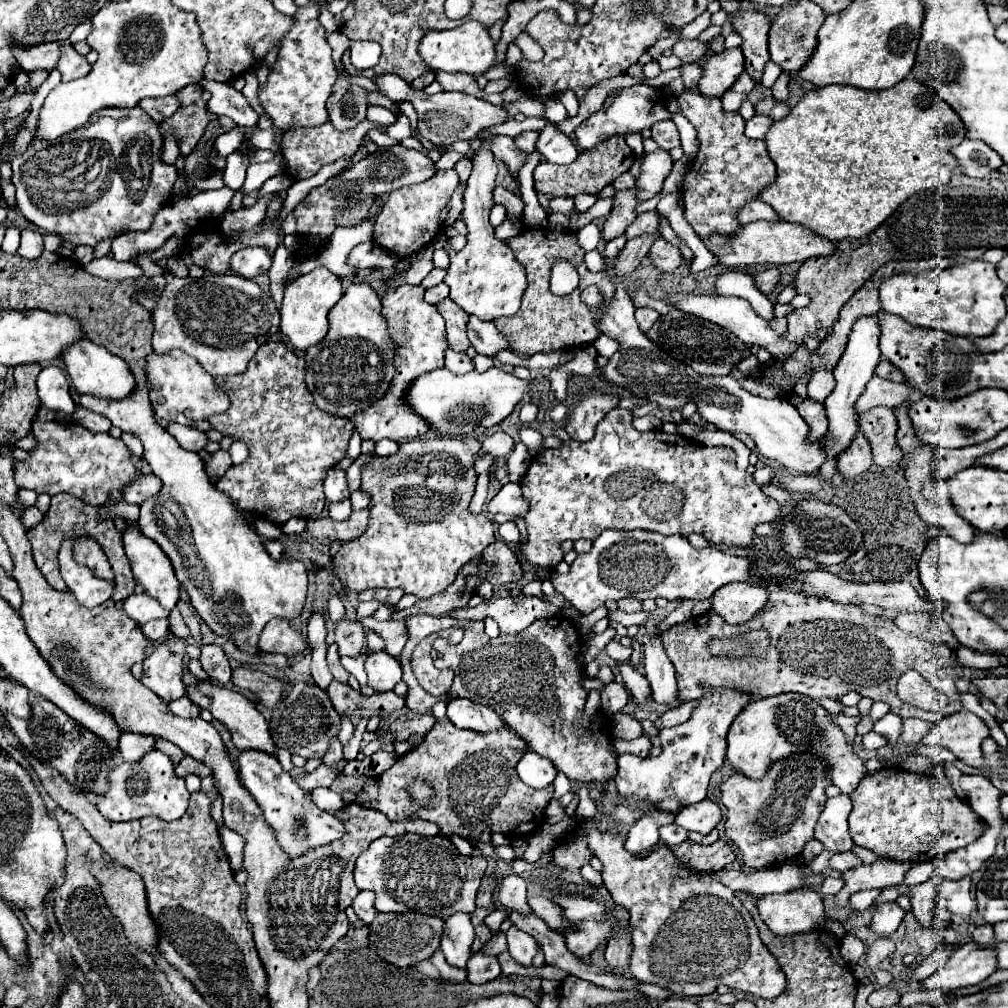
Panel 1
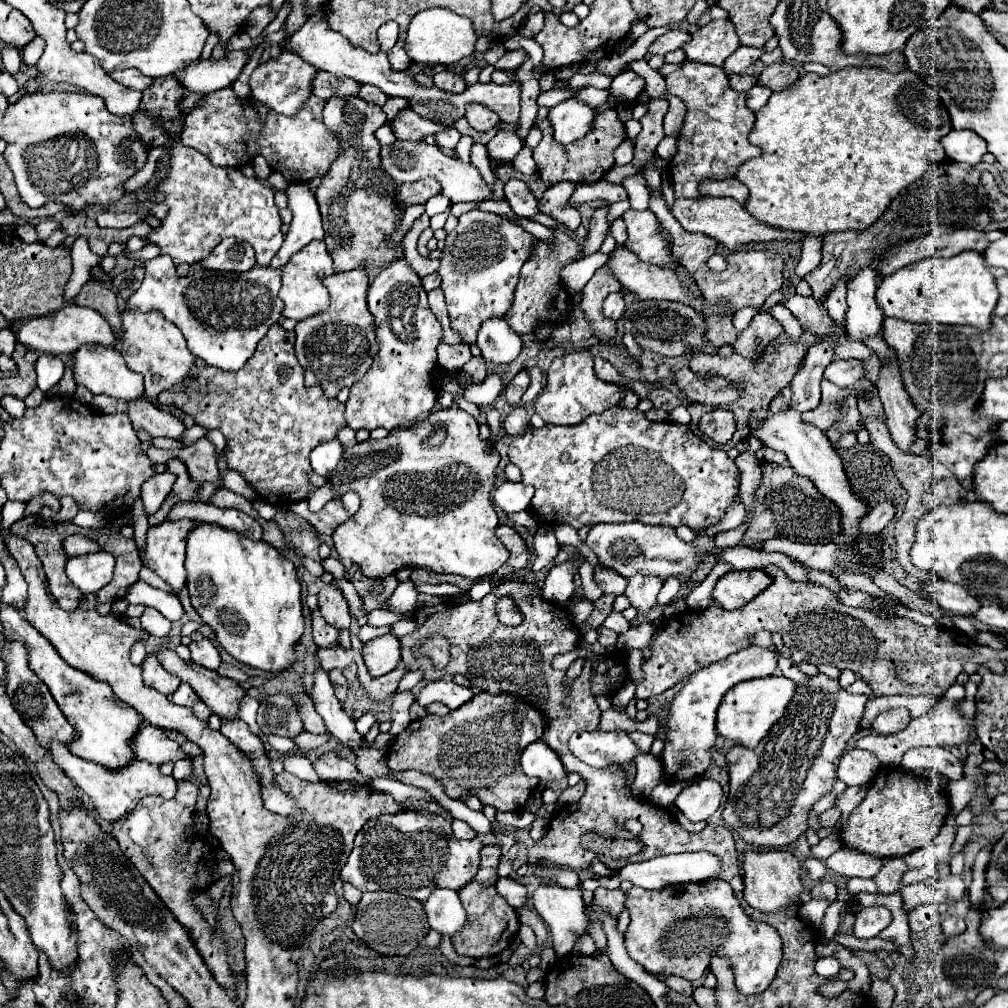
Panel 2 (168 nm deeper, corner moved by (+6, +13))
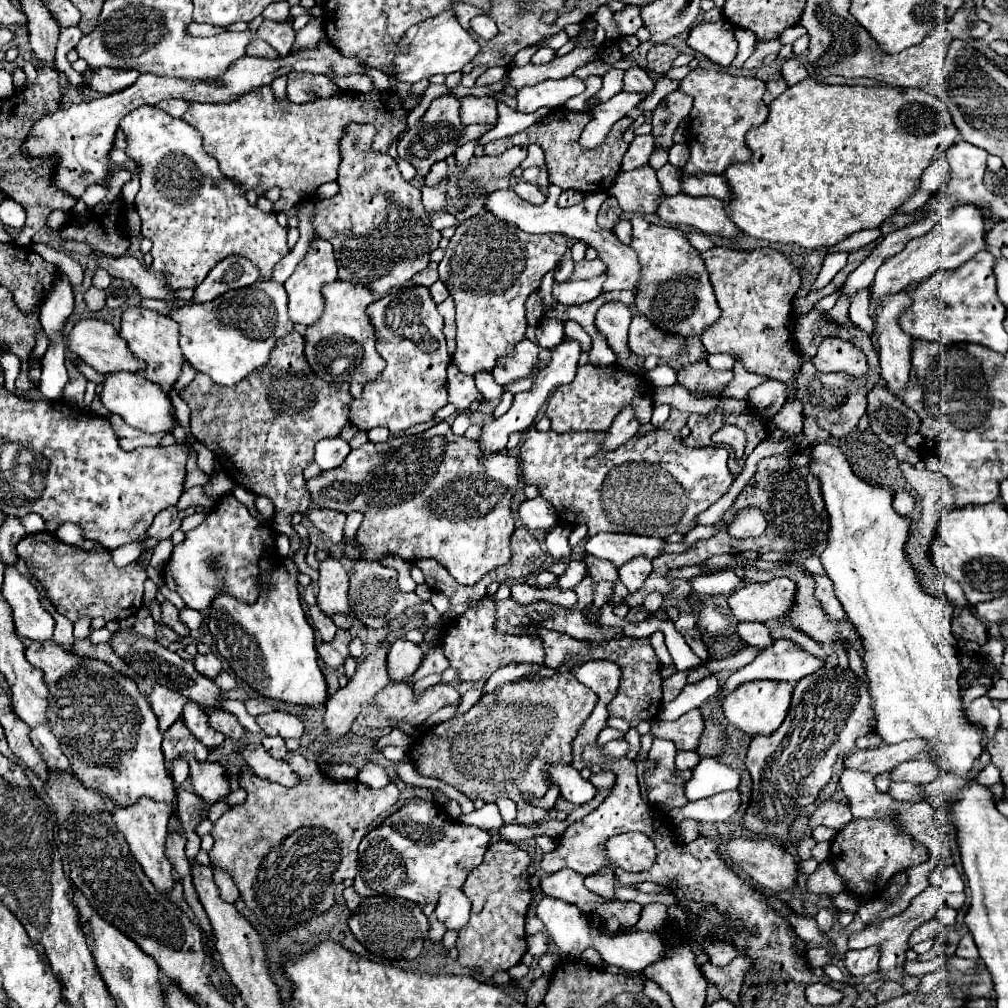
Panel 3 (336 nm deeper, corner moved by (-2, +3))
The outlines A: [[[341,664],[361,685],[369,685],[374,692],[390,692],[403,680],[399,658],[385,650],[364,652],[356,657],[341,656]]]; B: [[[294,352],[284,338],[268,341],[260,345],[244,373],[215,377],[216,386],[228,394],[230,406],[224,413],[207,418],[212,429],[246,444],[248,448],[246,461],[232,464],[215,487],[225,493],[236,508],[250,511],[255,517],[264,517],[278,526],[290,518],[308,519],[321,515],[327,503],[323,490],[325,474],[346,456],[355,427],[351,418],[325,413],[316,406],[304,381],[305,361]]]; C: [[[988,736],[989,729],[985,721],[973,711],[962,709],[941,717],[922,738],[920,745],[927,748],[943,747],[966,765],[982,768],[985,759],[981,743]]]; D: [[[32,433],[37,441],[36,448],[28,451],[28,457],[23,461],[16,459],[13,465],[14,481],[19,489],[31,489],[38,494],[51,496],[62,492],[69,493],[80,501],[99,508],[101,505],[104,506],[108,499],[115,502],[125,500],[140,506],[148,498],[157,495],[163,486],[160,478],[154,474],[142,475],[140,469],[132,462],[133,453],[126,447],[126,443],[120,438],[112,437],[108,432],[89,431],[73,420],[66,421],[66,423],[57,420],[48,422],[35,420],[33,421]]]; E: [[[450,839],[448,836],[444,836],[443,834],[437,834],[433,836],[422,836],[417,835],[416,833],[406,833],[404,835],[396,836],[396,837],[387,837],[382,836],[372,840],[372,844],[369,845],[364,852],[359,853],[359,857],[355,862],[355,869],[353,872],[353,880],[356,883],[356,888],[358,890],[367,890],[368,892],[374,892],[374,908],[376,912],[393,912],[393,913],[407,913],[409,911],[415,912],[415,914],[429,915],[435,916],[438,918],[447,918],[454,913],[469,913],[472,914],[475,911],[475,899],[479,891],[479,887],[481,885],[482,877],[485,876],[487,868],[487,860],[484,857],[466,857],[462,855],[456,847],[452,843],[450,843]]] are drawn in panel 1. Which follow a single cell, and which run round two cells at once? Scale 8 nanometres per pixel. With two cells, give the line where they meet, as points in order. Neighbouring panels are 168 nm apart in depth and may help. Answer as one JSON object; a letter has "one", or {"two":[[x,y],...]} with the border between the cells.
{"A":{"two":[[367,653],[364,660],[366,684]]},"B":"one","C":"one","D":{"two":[[143,475],[131,482],[122,491],[123,499]]},"E":"one"}

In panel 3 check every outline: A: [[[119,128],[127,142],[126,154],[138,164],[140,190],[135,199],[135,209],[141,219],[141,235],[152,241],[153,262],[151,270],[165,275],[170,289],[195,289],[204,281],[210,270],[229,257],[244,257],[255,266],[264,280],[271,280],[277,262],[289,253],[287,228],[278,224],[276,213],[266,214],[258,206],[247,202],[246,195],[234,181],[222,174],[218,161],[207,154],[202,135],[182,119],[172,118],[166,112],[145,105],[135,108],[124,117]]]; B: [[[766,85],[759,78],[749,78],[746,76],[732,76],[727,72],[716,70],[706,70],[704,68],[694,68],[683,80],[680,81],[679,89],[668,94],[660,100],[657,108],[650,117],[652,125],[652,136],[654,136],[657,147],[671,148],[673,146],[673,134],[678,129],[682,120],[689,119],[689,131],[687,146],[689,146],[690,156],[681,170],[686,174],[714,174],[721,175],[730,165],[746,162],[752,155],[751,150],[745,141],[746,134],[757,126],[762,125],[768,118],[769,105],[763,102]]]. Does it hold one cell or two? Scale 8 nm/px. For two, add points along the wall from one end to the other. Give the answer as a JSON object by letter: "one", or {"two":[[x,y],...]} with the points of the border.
{"A":"one","B":{"two":[[678,89],[686,93],[693,100],[688,117]]}}

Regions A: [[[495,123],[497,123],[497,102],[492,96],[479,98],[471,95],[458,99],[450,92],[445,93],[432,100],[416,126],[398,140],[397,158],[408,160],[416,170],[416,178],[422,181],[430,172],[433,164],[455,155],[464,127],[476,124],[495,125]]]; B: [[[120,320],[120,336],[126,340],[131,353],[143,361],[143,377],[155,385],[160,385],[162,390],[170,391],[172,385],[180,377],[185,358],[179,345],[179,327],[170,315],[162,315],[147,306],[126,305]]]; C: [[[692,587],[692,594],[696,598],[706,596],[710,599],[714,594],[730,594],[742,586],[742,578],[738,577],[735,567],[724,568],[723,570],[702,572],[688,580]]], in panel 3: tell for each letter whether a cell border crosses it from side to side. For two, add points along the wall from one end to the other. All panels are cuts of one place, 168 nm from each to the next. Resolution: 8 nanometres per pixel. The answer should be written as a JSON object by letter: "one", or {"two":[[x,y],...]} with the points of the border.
{"A":{"two":[[459,99],[458,115],[465,126]]},"B":"one","C":"one"}

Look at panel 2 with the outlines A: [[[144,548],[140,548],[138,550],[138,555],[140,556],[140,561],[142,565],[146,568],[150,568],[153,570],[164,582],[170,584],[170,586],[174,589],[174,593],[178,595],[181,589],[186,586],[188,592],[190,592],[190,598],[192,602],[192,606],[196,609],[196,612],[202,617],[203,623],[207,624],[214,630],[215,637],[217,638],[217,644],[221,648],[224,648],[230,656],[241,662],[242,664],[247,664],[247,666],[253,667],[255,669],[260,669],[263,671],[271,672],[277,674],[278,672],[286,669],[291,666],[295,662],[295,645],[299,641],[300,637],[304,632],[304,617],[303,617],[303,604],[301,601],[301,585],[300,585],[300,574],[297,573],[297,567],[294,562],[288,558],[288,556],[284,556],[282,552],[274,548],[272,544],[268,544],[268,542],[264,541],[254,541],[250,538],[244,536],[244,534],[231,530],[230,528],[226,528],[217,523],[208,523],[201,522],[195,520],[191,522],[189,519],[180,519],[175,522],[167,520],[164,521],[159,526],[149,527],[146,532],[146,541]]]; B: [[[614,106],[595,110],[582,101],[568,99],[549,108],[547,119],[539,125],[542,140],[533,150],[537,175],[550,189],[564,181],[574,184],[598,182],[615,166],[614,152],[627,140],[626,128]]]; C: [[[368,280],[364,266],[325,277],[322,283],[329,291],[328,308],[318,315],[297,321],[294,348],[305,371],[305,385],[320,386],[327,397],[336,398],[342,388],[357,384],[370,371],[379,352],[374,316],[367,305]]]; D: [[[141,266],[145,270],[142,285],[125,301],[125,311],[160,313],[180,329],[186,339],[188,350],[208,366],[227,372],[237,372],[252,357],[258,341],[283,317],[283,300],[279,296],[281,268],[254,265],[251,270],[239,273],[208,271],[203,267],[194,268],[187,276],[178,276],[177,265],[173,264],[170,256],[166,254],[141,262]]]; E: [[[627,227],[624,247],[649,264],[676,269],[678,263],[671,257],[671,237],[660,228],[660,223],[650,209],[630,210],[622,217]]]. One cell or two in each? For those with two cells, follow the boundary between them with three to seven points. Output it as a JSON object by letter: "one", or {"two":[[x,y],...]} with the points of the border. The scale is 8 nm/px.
{"A":{"two":[[193,522],[185,536],[185,585]]},"B":{"two":[[598,111],[588,133],[564,144],[558,143],[552,137],[552,131],[547,119]]},"C":"one","D":"one","E":"one"}

